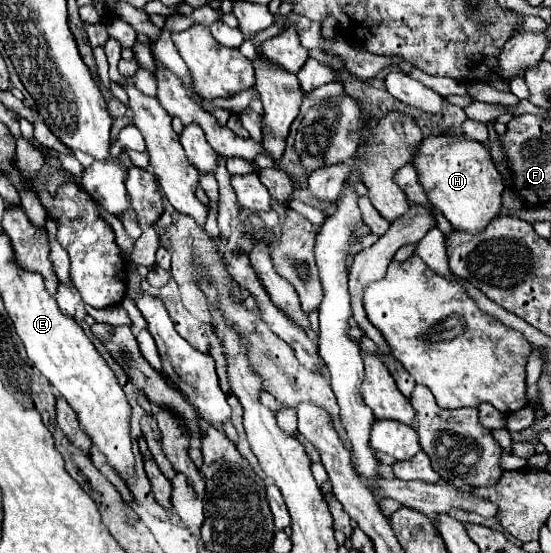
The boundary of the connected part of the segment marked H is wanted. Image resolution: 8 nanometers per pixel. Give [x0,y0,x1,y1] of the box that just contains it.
[413,135,505,235]

